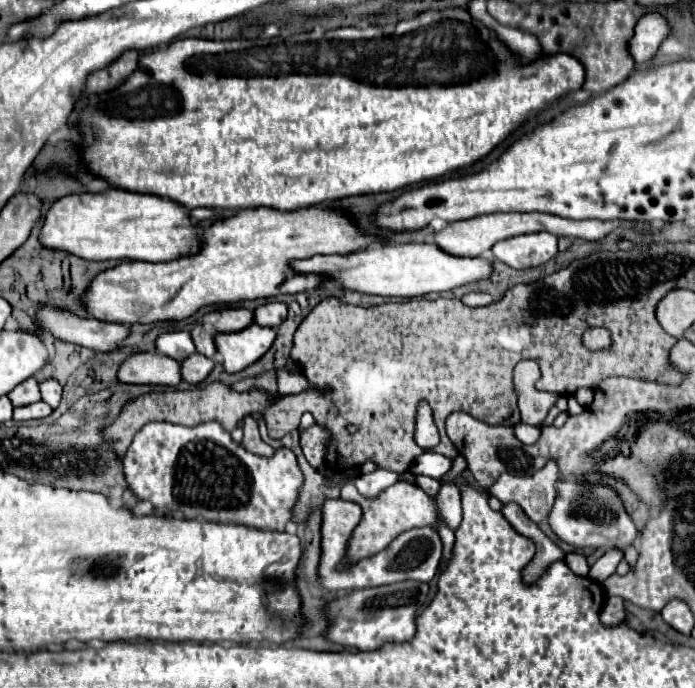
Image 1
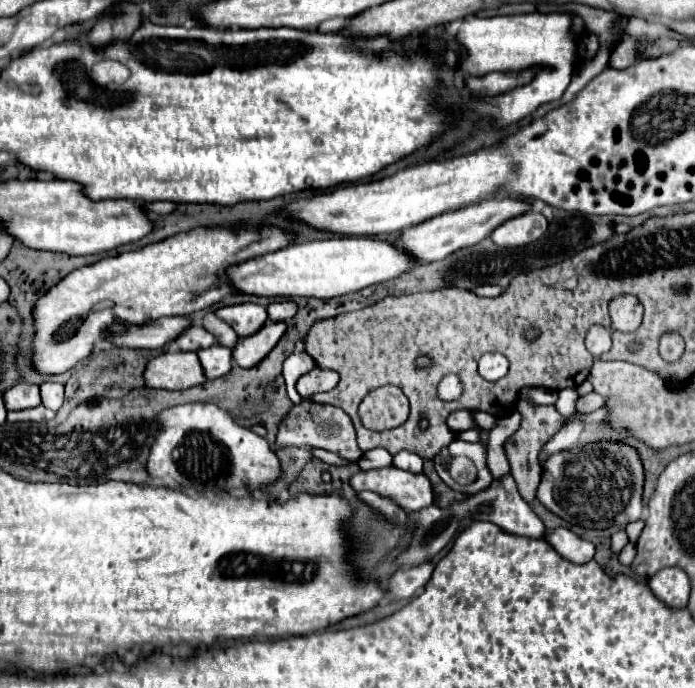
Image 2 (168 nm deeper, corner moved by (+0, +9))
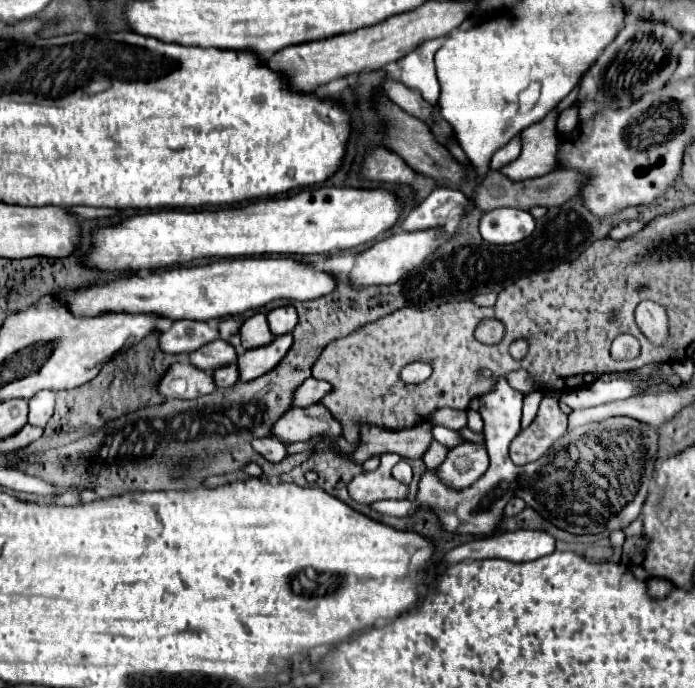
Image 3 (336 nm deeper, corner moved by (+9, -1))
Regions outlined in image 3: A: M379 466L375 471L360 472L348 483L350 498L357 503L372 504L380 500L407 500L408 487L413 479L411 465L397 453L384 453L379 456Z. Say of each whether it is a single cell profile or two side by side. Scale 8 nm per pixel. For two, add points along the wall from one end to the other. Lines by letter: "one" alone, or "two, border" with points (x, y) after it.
A: two, border (402, 459), (391, 468), (390, 472), (406, 486)

